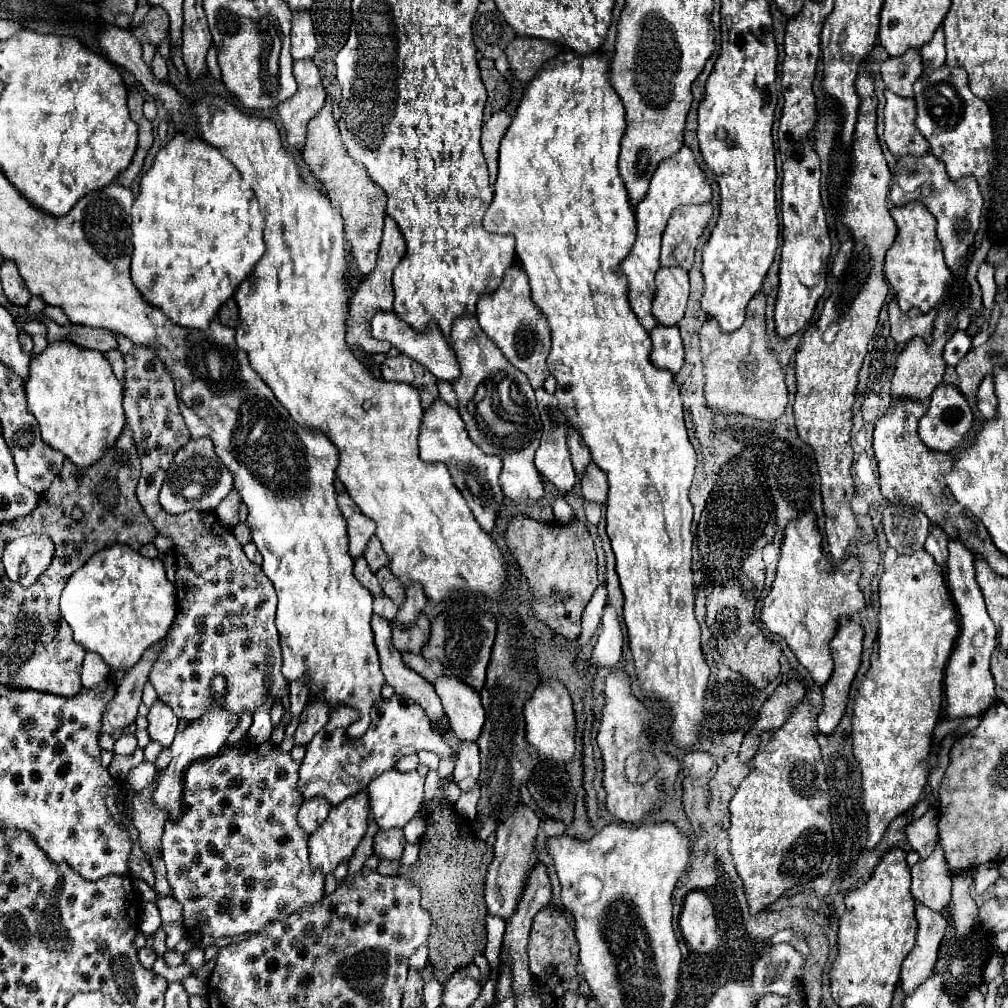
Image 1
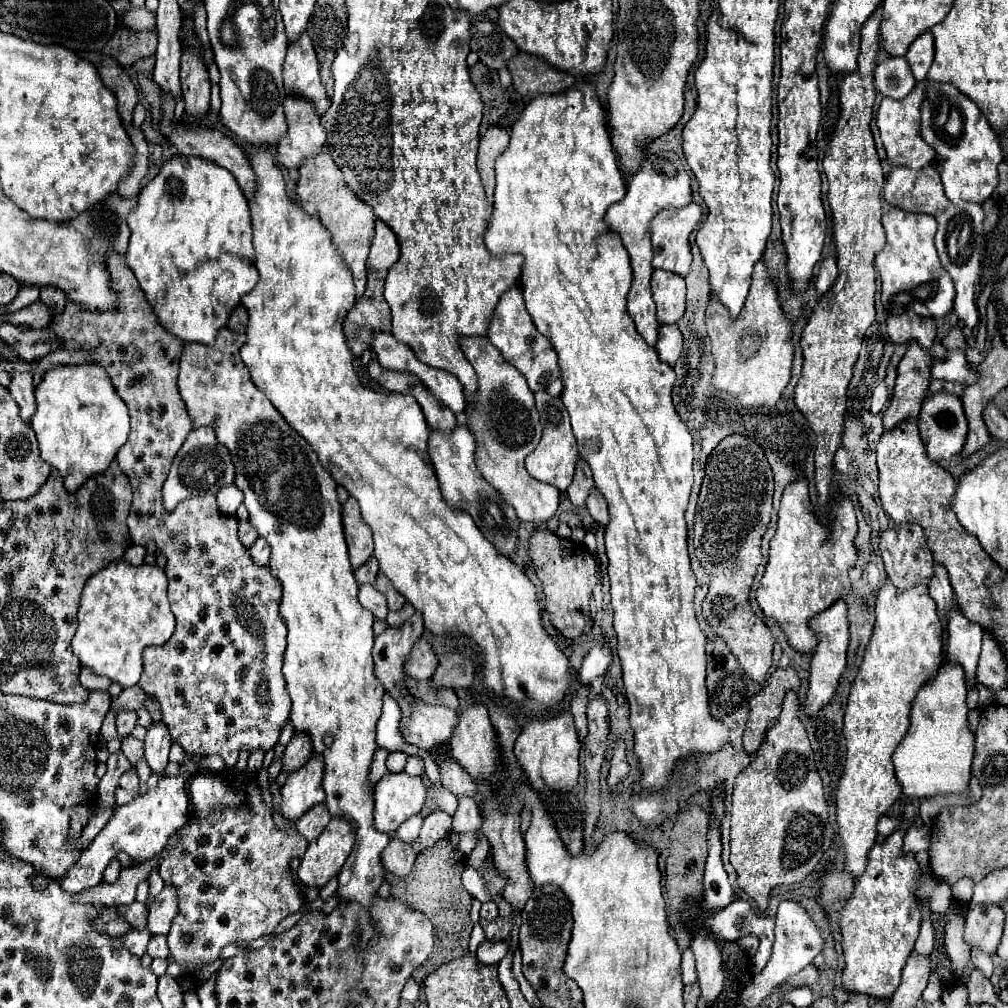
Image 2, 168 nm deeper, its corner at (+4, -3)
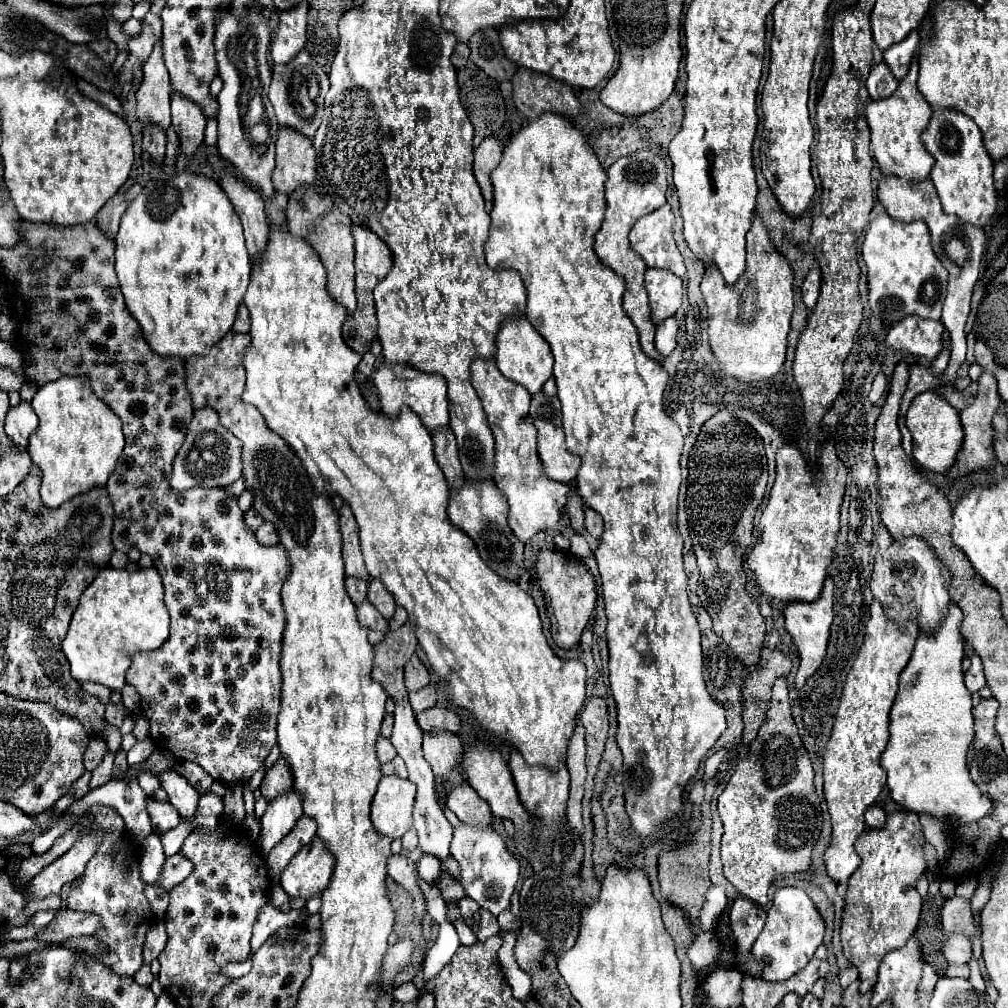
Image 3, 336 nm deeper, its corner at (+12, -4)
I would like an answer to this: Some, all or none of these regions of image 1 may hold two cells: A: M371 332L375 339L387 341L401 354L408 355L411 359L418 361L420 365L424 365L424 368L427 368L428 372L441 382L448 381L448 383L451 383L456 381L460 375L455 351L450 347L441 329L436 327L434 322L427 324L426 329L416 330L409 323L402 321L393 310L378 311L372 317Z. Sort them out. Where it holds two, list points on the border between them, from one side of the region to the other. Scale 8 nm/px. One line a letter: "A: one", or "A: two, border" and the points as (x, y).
A: one

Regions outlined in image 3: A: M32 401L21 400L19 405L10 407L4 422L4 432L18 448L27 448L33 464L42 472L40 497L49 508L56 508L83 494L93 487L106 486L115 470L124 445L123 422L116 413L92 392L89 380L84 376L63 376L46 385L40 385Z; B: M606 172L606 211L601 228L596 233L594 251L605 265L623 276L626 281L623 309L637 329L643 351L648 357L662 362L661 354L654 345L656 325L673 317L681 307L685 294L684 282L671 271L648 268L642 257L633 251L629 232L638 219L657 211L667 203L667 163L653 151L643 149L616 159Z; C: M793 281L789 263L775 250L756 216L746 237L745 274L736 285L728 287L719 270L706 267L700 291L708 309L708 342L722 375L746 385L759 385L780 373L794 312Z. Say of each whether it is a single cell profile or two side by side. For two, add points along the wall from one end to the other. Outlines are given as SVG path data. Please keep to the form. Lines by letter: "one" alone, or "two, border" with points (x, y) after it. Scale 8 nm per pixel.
A: two, border (30, 401), (31, 408), (37, 417), (37, 425), (36, 429), (29, 436), (26, 447)
B: two, border (648, 268), (643, 274), (643, 286), (647, 293), (650, 318), (655, 326)
C: one

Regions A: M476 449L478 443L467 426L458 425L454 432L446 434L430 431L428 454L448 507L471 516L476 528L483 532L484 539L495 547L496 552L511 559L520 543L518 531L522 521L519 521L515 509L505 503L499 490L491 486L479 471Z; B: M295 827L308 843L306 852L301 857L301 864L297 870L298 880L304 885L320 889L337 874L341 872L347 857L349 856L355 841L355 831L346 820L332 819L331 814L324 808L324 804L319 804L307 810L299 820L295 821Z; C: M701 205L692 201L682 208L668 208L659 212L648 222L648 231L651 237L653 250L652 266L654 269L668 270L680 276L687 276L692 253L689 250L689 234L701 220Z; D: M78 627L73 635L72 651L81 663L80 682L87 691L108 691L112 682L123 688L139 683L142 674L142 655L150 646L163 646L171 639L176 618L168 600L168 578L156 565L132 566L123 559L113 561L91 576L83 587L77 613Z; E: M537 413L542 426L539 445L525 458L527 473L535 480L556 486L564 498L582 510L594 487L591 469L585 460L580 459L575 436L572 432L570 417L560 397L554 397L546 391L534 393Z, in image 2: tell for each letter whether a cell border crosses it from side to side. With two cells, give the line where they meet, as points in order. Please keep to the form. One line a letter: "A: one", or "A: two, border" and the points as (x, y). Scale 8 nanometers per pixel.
A: one
B: two, border (332, 819), (321, 832), (308, 843)
C: one
D: two, border (82, 668), (86, 667), (98, 675), (108, 677), (112, 681)
E: two, border (579, 458), (574, 467), (572, 479), (563, 493)

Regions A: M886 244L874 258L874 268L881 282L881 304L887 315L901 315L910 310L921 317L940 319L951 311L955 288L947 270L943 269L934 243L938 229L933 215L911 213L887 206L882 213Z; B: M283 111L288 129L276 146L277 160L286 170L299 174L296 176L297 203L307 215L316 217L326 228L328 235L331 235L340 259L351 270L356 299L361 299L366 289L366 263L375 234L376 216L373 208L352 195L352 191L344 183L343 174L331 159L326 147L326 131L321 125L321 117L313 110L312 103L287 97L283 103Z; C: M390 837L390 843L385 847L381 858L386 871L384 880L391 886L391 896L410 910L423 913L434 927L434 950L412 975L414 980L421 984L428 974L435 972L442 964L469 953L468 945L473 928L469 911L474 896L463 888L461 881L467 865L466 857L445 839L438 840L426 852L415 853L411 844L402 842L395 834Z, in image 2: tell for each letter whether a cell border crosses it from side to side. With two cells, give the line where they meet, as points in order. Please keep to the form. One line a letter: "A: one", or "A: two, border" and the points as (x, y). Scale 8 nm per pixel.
A: one
B: two, border (325, 147), (312, 158), (306, 159), (295, 170)
C: two, border (418, 853), (410, 872), (406, 875), (400, 876), (386, 871)

